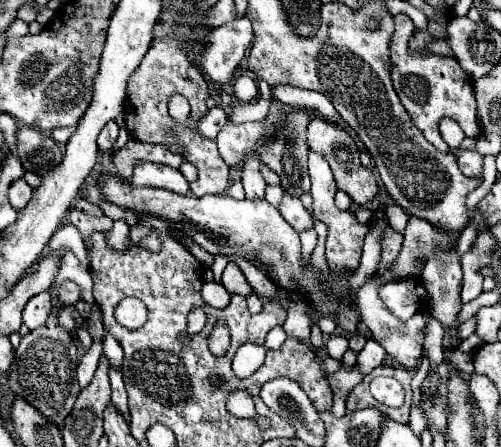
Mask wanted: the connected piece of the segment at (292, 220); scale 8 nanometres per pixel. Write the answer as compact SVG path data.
M285 193L283 197L283 203L279 207L279 213L283 215L283 219L293 225L295 231L303 231L303 229L311 229L313 223L311 223L311 217L307 213L307 209L301 205L301 199L293 199L291 195Z

